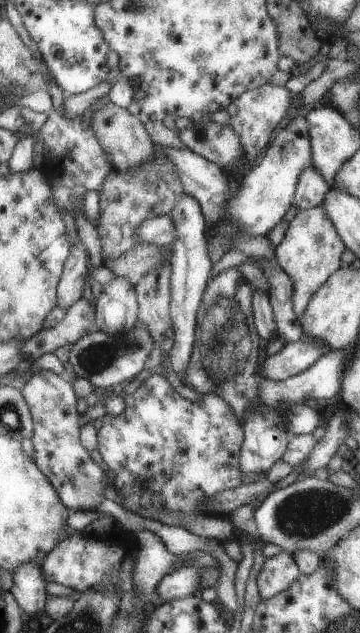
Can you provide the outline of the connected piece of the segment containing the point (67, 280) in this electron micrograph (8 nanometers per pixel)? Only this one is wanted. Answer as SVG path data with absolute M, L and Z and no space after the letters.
M80 241L79 245L70 248L69 256L65 261L57 287L59 306L65 310L82 298L82 289L89 278L85 252L86 246Z

